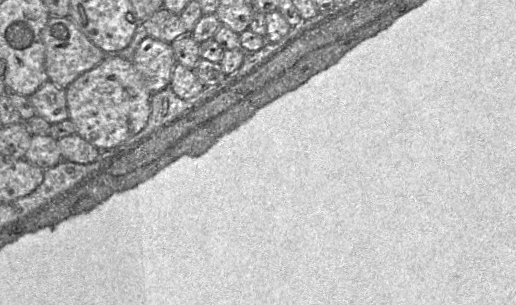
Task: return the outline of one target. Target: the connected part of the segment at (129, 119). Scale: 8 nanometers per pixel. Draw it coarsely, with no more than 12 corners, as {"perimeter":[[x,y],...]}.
{"perimeter":[[107,54],[66,89],[75,133],[97,149],[139,133],[151,92]]}

